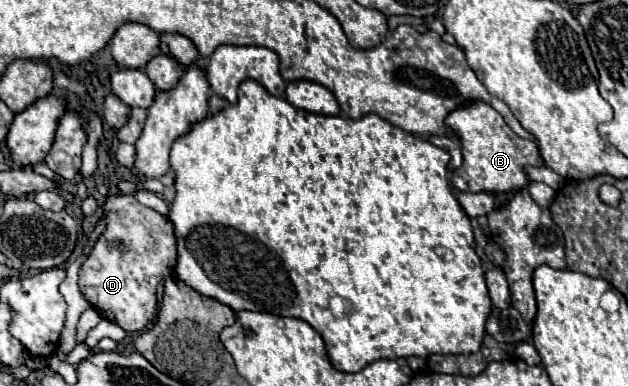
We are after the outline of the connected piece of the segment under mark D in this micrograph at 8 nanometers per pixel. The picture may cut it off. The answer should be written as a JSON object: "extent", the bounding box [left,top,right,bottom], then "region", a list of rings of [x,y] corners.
{"extent":[78,195,176,333],"region":[[[134,195],[106,197],[100,219],[104,219],[106,229],[94,243],[92,253],[84,259],[84,265],[78,277],[80,293],[104,319],[120,325],[124,331],[128,333],[144,331],[148,323],[152,321],[156,307],[158,307],[156,287],[176,267],[176,239],[172,235],[174,231],[172,221],[168,217],[162,217],[160,213],[154,213],[154,209],[146,209],[144,205],[140,205]]]}

